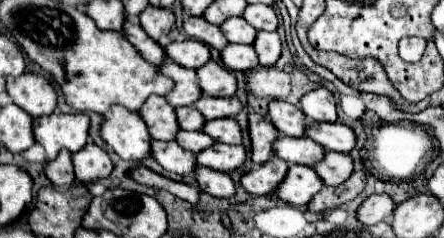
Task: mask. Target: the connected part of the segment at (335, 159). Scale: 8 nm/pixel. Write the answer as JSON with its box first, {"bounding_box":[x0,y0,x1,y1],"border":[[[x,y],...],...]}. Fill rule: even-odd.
{"bounding_box":[313,152,353,186],"border":[[[327,152],[323,160],[319,160],[313,170],[317,176],[327,184],[327,186],[339,186],[351,176],[353,170],[353,160],[349,154],[339,154],[339,152]]]}

